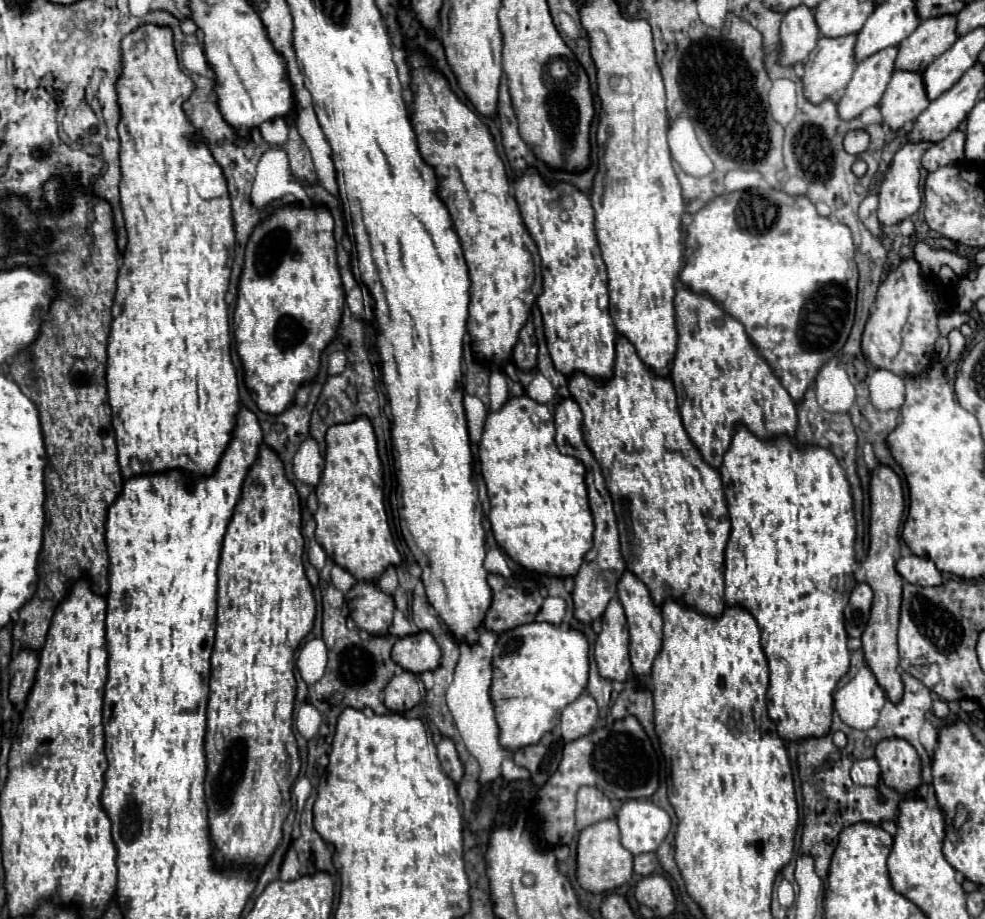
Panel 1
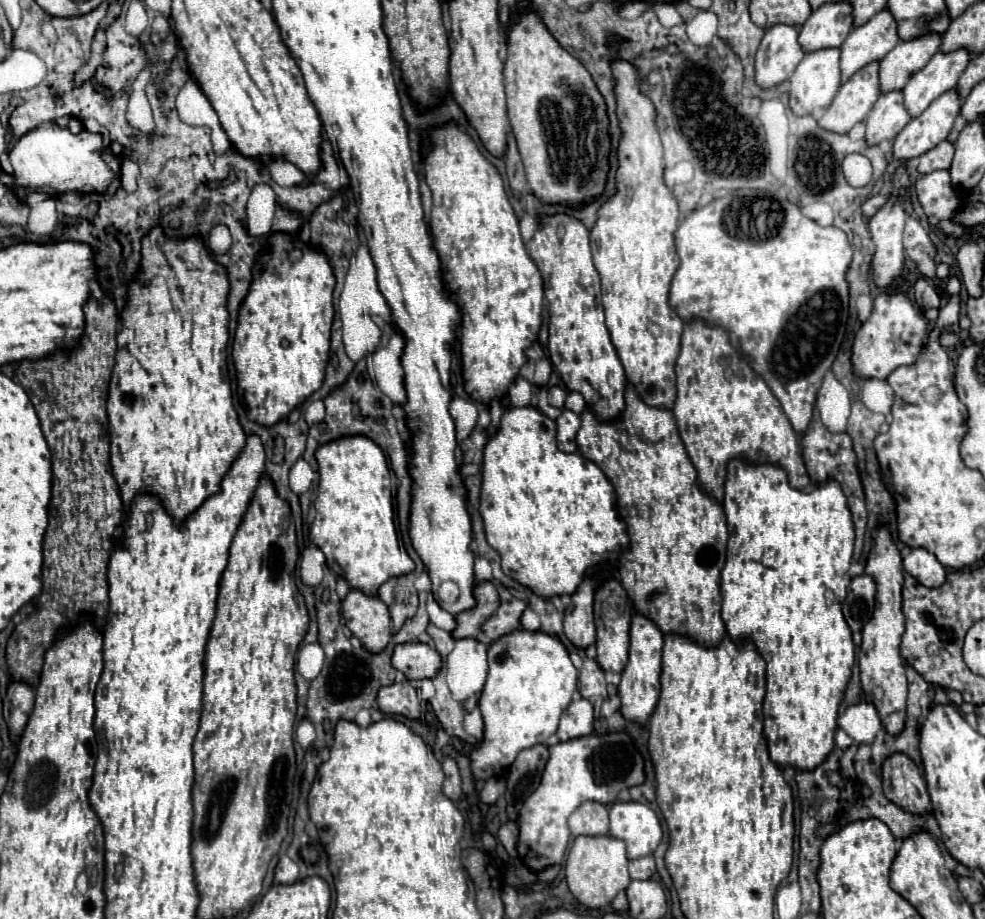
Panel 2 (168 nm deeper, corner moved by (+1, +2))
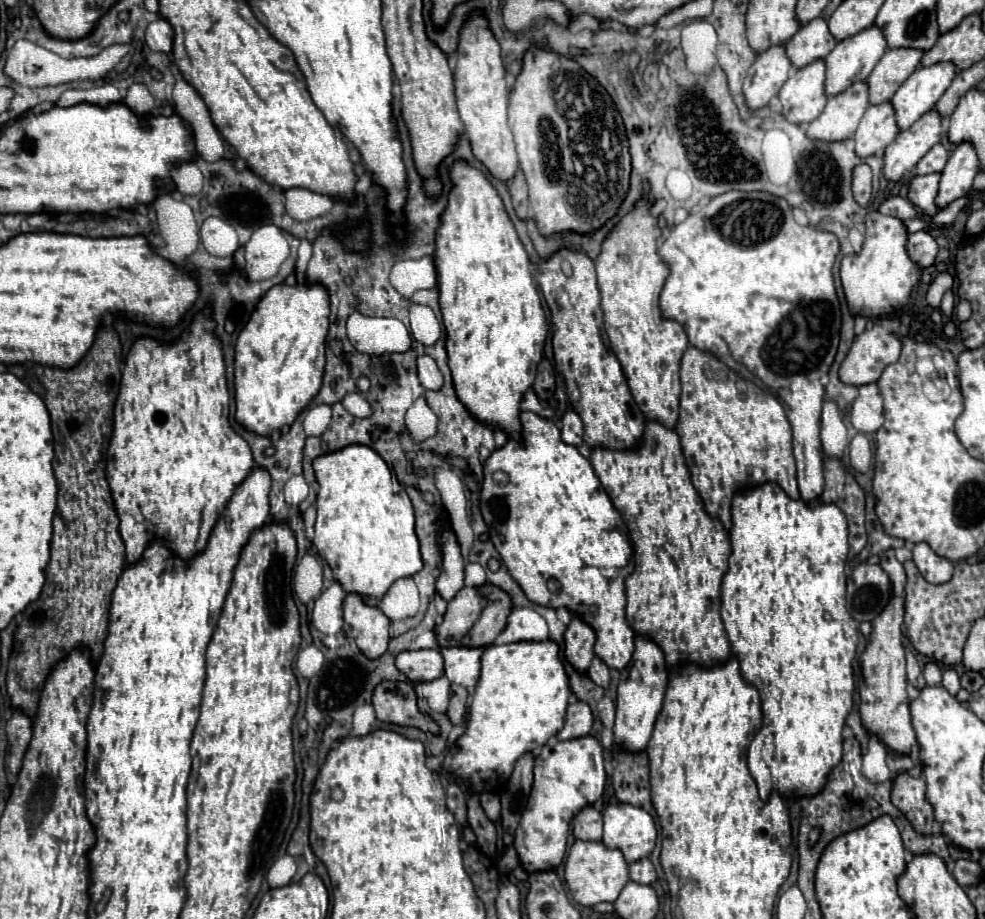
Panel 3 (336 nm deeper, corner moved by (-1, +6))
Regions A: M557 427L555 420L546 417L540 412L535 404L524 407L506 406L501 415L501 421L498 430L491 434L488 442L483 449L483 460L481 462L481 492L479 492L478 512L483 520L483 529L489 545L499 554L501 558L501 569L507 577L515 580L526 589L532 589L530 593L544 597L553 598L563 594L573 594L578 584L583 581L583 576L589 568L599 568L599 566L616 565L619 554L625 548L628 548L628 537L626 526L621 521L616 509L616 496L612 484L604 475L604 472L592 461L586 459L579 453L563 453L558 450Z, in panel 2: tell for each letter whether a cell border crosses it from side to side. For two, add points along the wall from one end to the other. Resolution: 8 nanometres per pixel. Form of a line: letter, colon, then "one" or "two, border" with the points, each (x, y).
A: one

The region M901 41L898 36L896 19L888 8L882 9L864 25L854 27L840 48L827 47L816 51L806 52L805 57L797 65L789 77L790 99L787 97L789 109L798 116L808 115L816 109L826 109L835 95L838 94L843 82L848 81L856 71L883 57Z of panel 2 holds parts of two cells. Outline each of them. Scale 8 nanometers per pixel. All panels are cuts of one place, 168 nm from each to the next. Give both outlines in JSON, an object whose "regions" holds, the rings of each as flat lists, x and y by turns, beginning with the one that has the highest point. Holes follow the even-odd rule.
{"regions":[[[888,8,876,13,876,15,869,19,867,23,864,23,864,25,854,27,854,30,846,37,844,43,840,45,841,80,843,82,848,81,856,71,862,69,862,67,868,65,868,63,881,61,900,41,896,19,894,19,892,13,888,11]],[[827,47,816,51,806,52,805,57,797,65,796,70,789,77,787,86,790,85,790,99,787,97,789,109,798,116,808,115,816,109,826,109,835,95,838,94,841,80,840,48]]]}

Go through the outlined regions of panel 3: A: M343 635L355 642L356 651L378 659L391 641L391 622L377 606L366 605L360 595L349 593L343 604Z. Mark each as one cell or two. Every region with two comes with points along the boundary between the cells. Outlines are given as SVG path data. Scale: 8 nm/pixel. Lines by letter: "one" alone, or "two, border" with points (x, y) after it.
A: one

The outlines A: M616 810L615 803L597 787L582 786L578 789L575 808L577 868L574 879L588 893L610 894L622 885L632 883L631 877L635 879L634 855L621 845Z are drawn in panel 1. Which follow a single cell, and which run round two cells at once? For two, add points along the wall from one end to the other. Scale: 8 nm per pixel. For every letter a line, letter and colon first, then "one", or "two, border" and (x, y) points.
A: two, border (615, 818), (595, 822), (577, 833)

